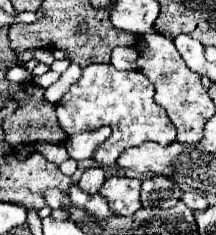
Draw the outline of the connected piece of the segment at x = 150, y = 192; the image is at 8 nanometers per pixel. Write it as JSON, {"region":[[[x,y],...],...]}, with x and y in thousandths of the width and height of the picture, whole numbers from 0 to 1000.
{"region":[[[708,749],[671,757],[653,791],[653,868],[662,885],[792,885],[838,843],[829,791],[764,757],[764,749]]]}

